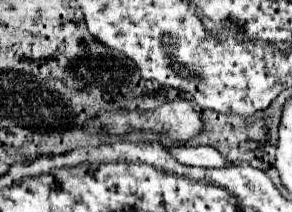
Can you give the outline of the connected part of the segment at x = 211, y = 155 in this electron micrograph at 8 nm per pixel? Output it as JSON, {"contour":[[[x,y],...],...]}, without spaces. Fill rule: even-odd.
{"contour":[[[174,145],[170,147],[170,153],[174,153],[174,159],[182,165],[190,167],[228,167],[230,163],[214,149],[214,147],[188,147],[188,145]]]}

